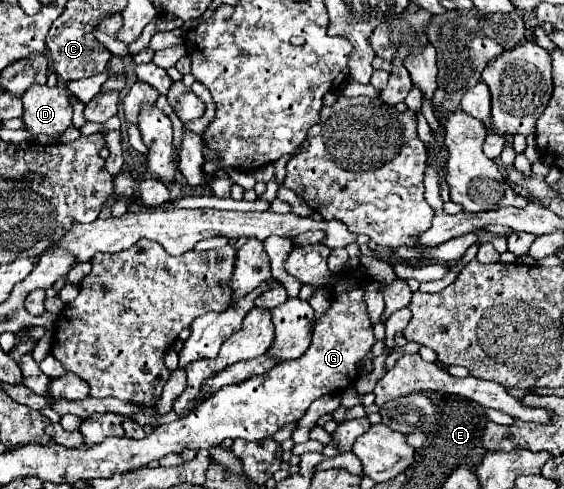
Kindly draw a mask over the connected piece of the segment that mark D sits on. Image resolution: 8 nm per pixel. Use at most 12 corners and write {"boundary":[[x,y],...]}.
{"boundary":[[32,85],[24,129],[62,135],[72,125],[68,87]]}

